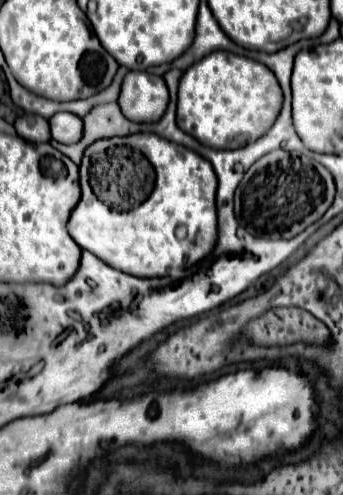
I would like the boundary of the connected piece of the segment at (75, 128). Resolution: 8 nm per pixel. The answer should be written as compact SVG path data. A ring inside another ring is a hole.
M57 112L49 120L51 138L61 144L75 144L83 134L83 122L79 116L69 112Z

